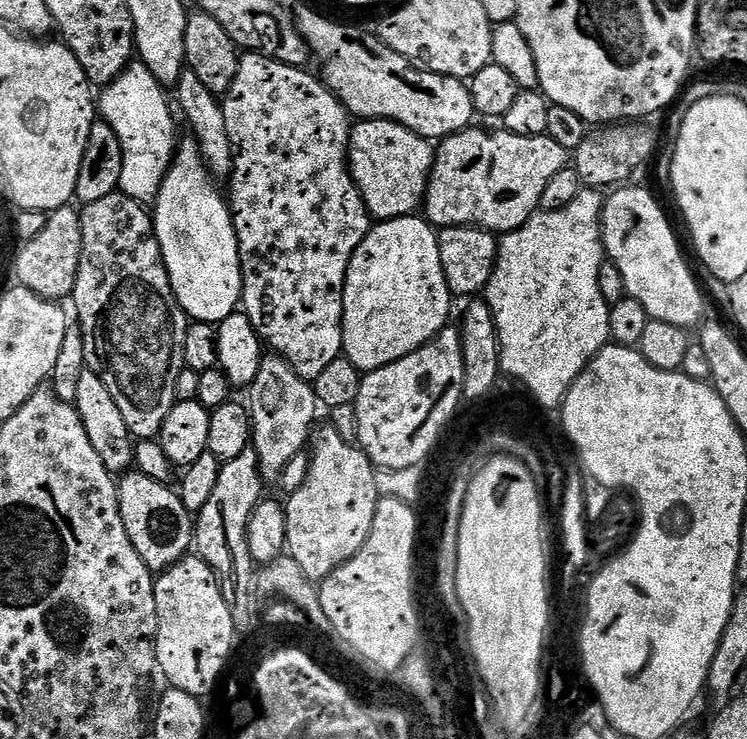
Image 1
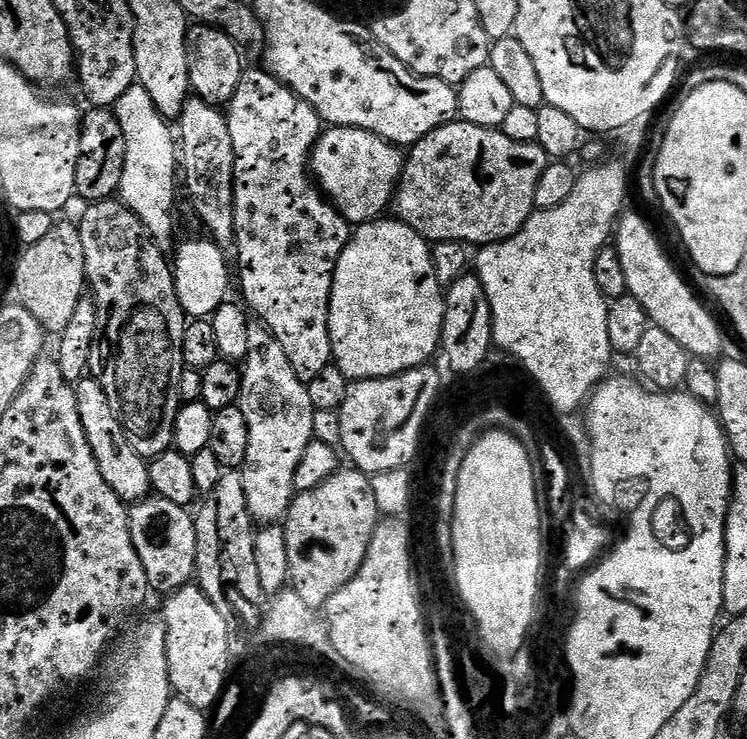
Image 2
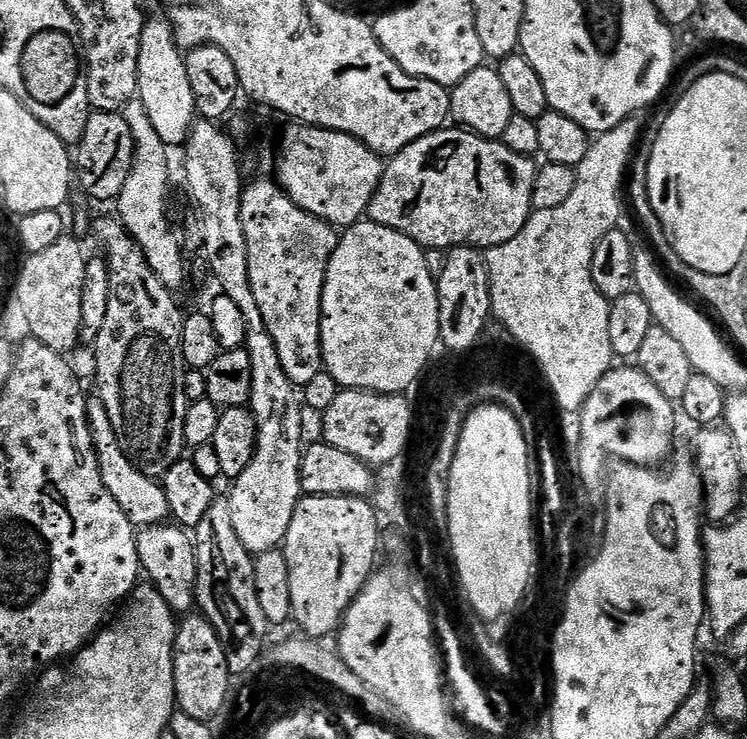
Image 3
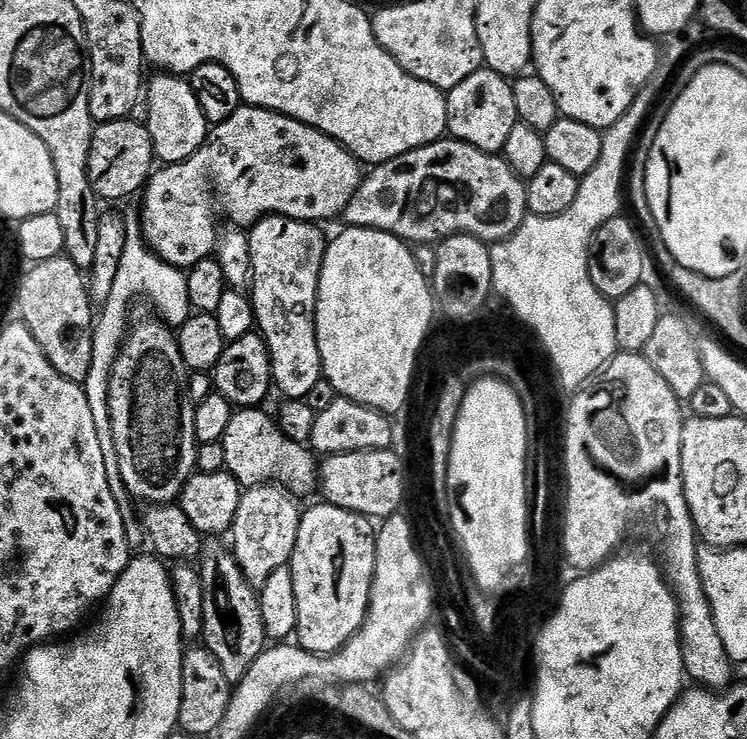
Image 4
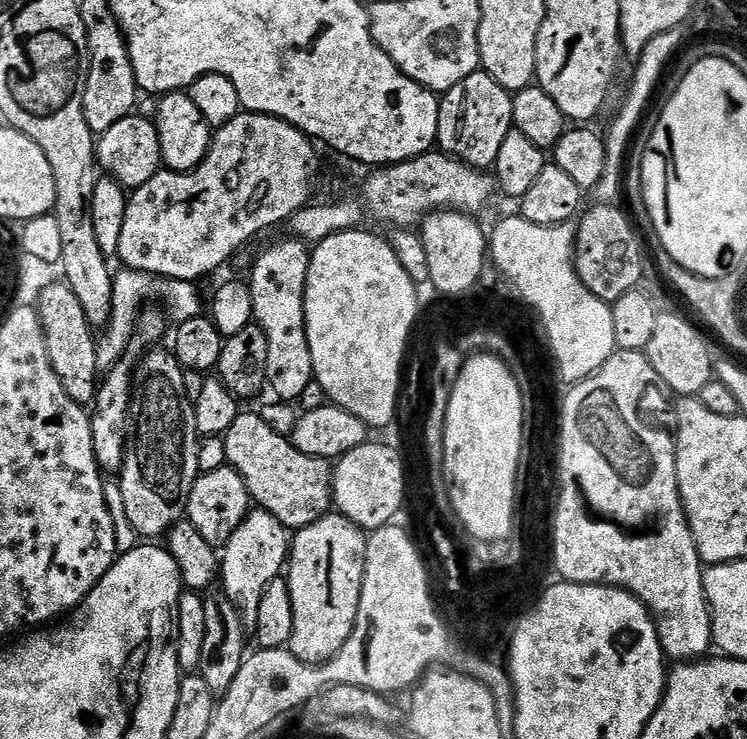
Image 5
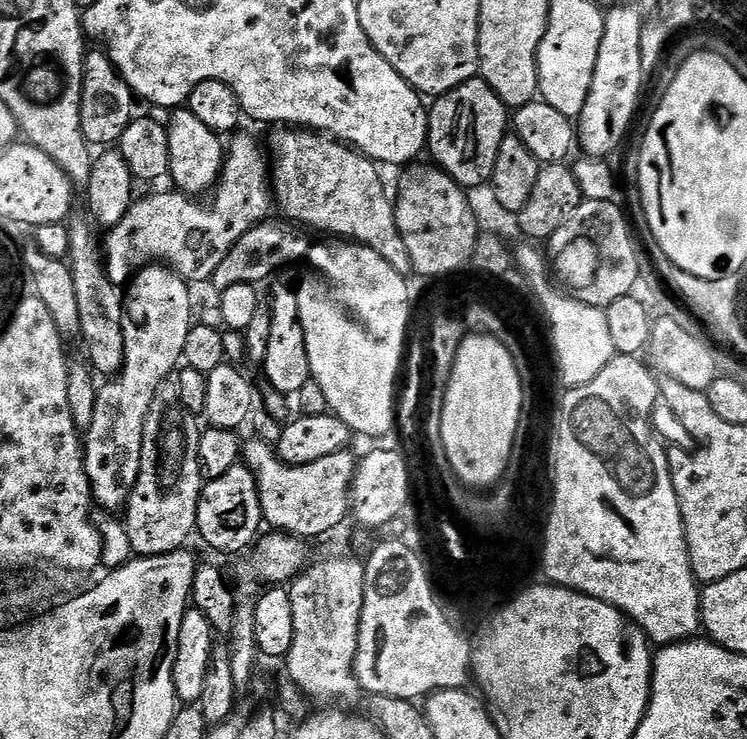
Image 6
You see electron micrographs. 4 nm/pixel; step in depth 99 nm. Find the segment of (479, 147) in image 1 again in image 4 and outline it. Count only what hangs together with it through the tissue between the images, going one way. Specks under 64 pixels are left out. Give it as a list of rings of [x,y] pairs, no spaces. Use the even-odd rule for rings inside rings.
[[[451,138],[436,140],[432,144],[410,150],[390,162],[375,165],[369,172],[372,173],[370,173],[369,176],[367,173],[367,175],[361,179],[358,190],[354,194],[354,198],[350,198],[350,202],[342,214],[342,220],[345,220],[343,223],[349,228],[373,228],[374,230],[382,230],[386,234],[394,234],[399,240],[403,240],[412,246],[417,244],[430,244],[435,246],[439,244],[440,241],[446,239],[447,236],[473,236],[485,242],[507,240],[508,237],[513,236],[522,226],[524,217],[529,215],[529,210],[526,206],[525,181],[521,180],[518,174],[514,174],[512,167],[504,161],[503,155],[494,152],[483,152],[482,150],[478,150],[478,146],[470,146],[461,140]]]

